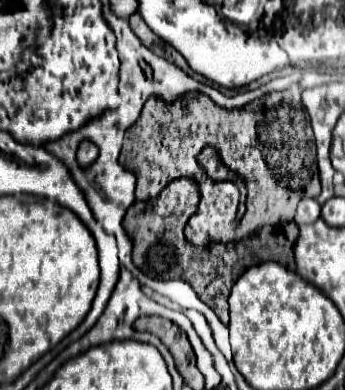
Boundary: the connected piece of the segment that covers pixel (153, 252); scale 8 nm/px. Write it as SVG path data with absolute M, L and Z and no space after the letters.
M175 180L155 200L135 202L123 218L123 228L133 242L133 264L143 274L149 274L151 278L159 278L159 280L173 280L173 278L185 280L187 284L193 286L197 296L203 298L225 324L229 324L227 298L237 278L249 266L267 260L279 262L293 272L295 270L293 244L287 242L285 232L279 226L279 232L271 228L267 240L247 238L241 242L215 244L215 248L195 248L185 240L183 228L197 210L197 196L199 196L199 188L197 184L193 184L193 180Z

